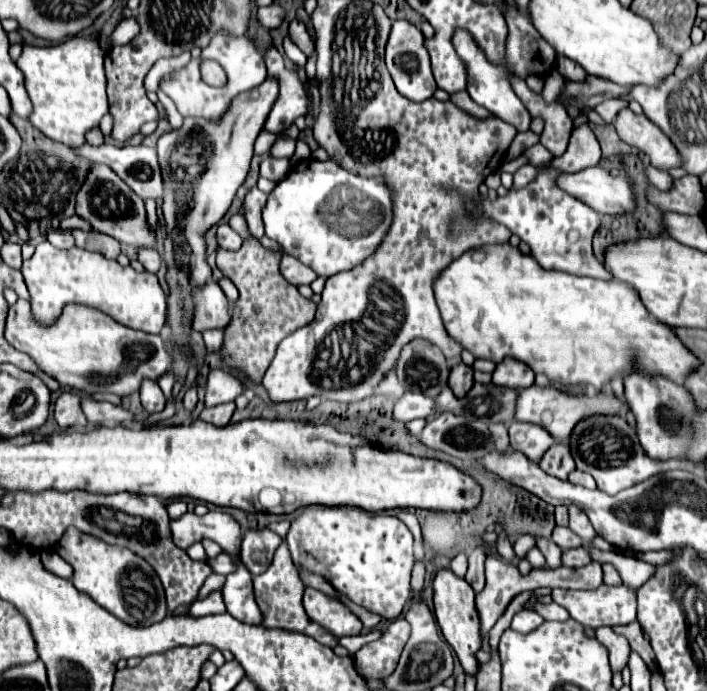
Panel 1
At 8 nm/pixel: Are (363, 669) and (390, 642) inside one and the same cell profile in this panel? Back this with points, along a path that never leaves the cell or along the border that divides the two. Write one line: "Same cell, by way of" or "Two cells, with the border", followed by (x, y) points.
Same cell, by way of (377, 659)

